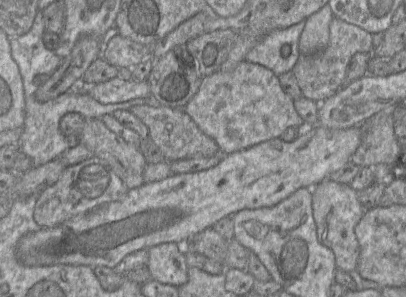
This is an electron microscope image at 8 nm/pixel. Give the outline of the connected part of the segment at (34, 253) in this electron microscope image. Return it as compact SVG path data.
M319 125L306 126L303 129L302 134L292 142L285 142L280 138L271 139L252 147L237 151L235 153L224 155L220 163L208 170L203 170L194 173L183 173L173 174L170 177L153 183L144 183L142 186L128 190L128 193L121 201L111 202L105 204L99 208L91 210L84 215L77 215L55 227L52 228L41 228L38 231L31 232L23 236L17 244L17 258L20 263L25 266L50 266L57 264L68 264L68 265L85 265L92 269L97 266L105 266L109 268L117 268L120 262L129 254L134 253L138 250L147 250L163 243L177 243L184 245L189 239L195 234L211 228L217 221L222 220L225 217L231 217L237 212L244 209L259 209L264 207L272 207L286 199L300 188L308 187L313 188L321 181L327 179L327 177L342 168L345 164L350 161L351 156L357 150L361 143L361 135L358 126L347 128L347 129L329 129Z

